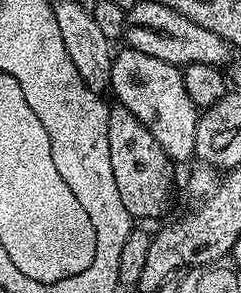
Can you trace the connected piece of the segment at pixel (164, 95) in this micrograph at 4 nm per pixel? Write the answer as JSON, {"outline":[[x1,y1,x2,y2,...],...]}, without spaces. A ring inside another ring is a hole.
{"outline":[[121,48,114,53,109,81,111,94,117,97,116,101,125,106,155,136,159,147,177,164,195,155,195,128,199,117,197,105,191,96,187,96,181,72,180,66,143,56,143,52,138,50]]}

